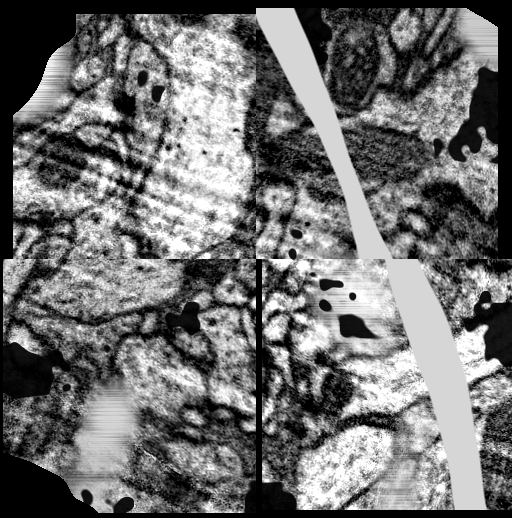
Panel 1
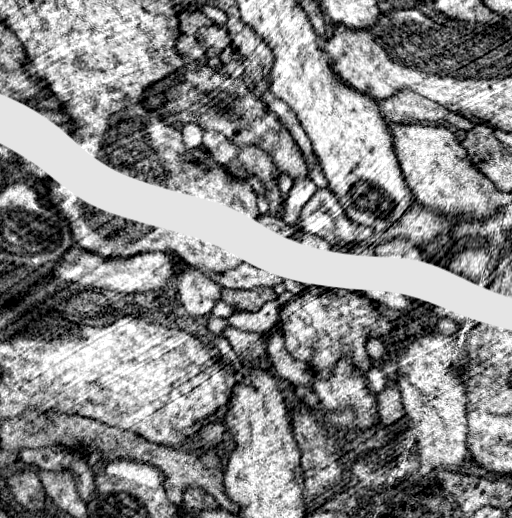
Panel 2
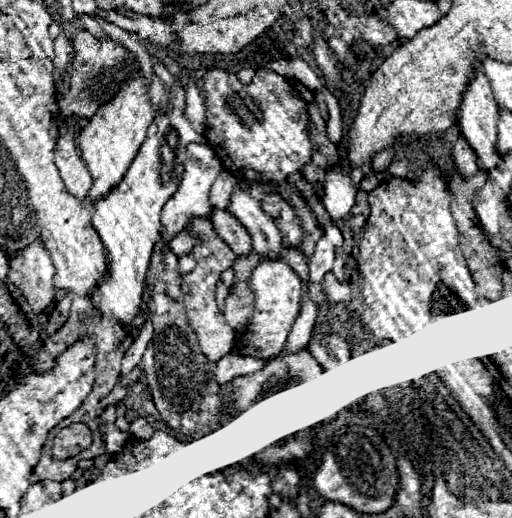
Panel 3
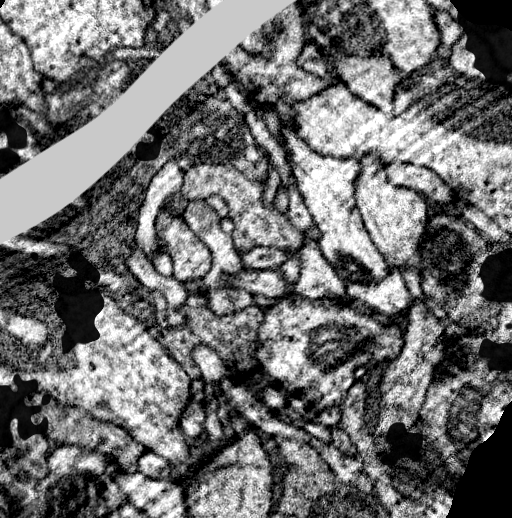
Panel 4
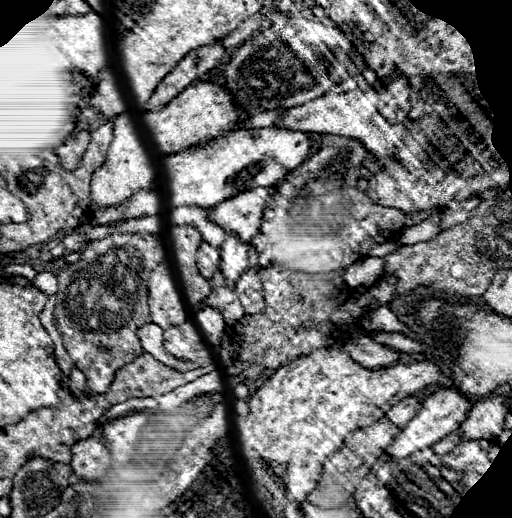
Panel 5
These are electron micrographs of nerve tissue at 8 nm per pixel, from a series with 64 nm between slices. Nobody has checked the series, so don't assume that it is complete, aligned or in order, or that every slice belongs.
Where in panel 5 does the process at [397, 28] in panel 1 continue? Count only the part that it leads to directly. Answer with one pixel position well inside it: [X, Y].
[92, 460]

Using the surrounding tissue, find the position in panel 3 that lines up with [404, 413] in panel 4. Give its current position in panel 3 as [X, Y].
[242, 0]

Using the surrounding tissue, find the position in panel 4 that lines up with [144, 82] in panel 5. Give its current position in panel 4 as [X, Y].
[415, 154]

